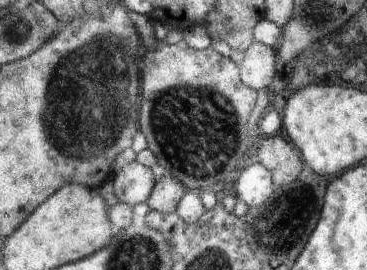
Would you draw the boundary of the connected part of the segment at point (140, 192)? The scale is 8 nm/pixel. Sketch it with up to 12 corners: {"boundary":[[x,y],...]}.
{"boundary":[[139,161],[114,176],[115,195],[132,207],[147,203],[152,170]]}

